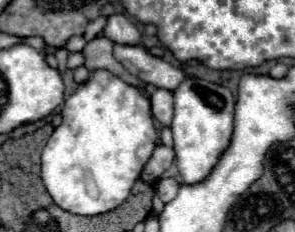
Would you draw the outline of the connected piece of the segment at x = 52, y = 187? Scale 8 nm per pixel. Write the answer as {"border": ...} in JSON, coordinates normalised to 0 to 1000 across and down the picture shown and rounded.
{"border":[[[322,302],[308,319],[308,345],[268,371],[220,431],[207,500],[207,543],[186,552],[139,664],[139,767],[159,828],[193,888],[275,931],[322,931],[410,888],[532,629],[532,569],[512,509],[505,431],[478,405],[471,379],[424,362],[369,302]]]}

